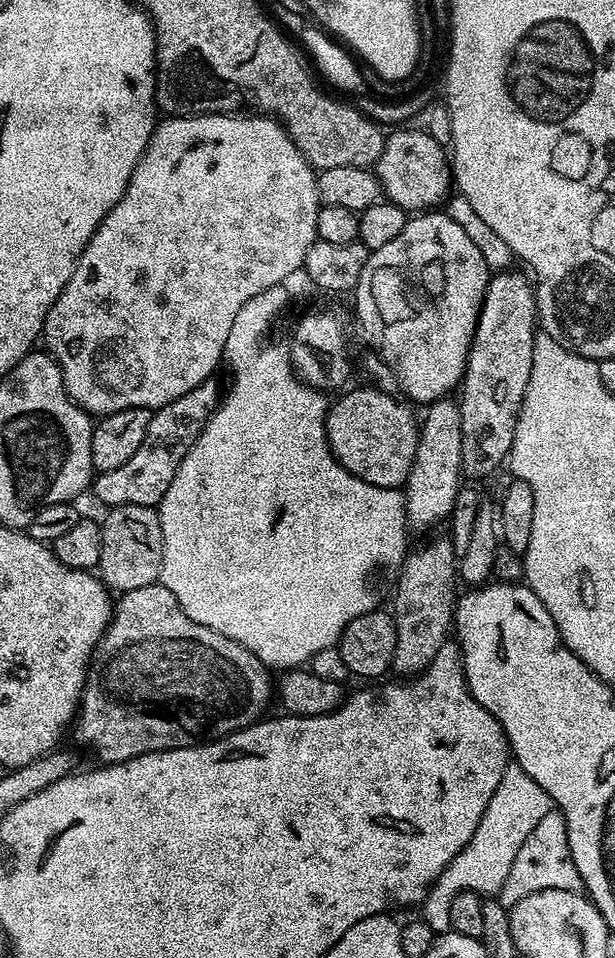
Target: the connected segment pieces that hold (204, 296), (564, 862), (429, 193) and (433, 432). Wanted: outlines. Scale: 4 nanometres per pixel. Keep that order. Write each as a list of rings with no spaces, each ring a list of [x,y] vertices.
[[[263,114],[169,115],[164,119],[157,123],[148,149],[128,183],[126,194],[118,206],[106,214],[90,238],[70,282],[66,282],[44,323],[43,343],[48,343],[47,351],[60,364],[68,393],[85,412],[96,418],[127,408],[155,410],[174,402],[174,398],[182,398],[182,394],[190,394],[190,390],[203,380],[213,379],[212,371],[224,360],[226,338],[230,338],[230,326],[234,326],[238,310],[242,310],[254,294],[262,294],[262,290],[270,290],[270,286],[284,284],[287,276],[299,273],[310,246],[318,239],[316,231],[322,205],[316,185],[317,173],[279,120]]]
[[[558,810],[548,812],[546,818],[542,818],[534,830],[530,830],[530,838],[522,842],[522,850],[518,850],[518,858],[514,858],[510,874],[506,874],[506,882],[500,887],[498,899],[502,907],[511,910],[518,902],[522,902],[522,898],[526,898],[526,894],[547,888],[567,892],[580,892],[582,888],[580,875],[570,854],[564,815]]]
[[[400,126],[387,133],[374,171],[380,180],[383,195],[405,212],[416,214],[443,205],[449,195],[448,184],[450,188],[454,176],[450,171],[450,156],[445,145],[435,141],[427,130],[419,132],[408,127],[412,126]]]
[[[445,398],[435,400],[427,405],[428,412],[419,421],[420,437],[418,438],[418,450],[414,454],[414,466],[410,468],[410,478],[404,483],[404,505],[408,515],[408,526],[413,533],[424,532],[435,524],[440,524],[449,519],[454,506],[454,498],[458,498],[462,487],[462,418],[460,417],[460,405],[455,399]]]

